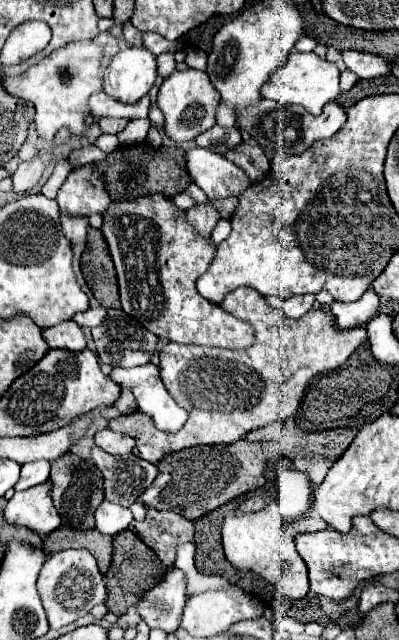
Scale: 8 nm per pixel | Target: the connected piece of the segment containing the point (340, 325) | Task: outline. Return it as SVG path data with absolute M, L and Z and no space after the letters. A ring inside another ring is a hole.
M367 289L365 295L357 301L333 301L329 305L331 315L335 319L337 329L351 329L357 325L365 325L379 309L379 295L373 289Z

